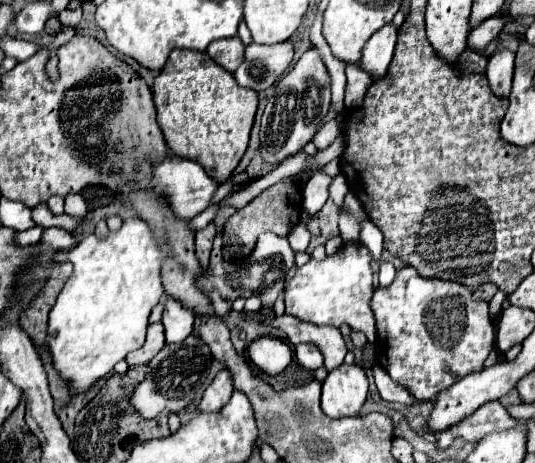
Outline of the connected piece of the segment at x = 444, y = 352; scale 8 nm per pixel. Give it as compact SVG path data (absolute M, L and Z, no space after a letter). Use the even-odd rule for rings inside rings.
M408 266L396 272L394 282L386 290L374 290L370 308L378 328L378 364L420 402L430 402L452 382L480 372L496 342L488 304L472 300L470 288L422 278Z

